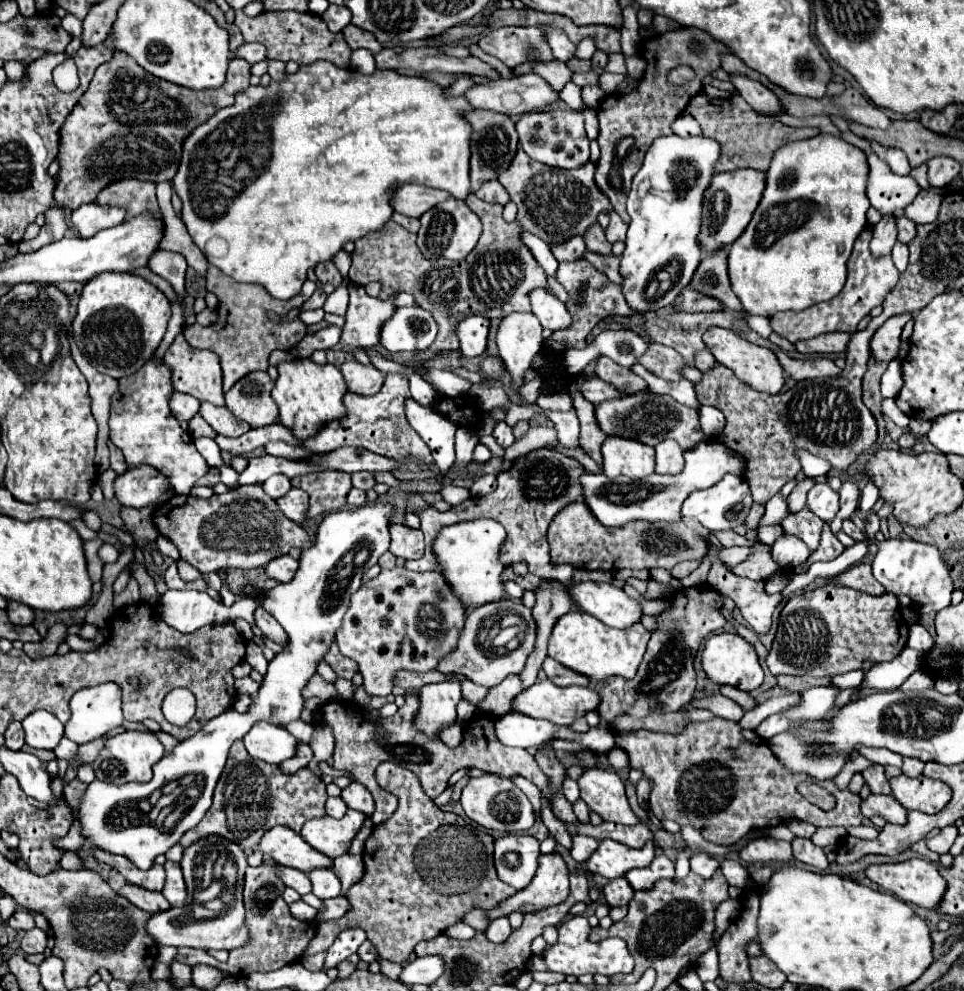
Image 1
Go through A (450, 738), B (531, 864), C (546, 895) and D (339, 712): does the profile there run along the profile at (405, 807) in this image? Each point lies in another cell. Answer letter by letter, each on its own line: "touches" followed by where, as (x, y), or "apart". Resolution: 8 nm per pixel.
A: apart
B: touches (496, 869)
C: touches (502, 901)
D: touches (391, 792)

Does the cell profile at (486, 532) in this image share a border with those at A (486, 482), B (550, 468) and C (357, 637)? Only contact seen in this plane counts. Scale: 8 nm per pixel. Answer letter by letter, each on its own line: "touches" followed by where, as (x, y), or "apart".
A: apart
B: touches (484, 518)
C: touches (454, 589)

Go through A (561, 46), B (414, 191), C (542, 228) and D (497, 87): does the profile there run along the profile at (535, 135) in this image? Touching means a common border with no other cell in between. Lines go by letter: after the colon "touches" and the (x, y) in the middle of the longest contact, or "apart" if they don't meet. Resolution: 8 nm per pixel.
A: apart
B: apart
C: touches (548, 165)
D: touches (537, 111)

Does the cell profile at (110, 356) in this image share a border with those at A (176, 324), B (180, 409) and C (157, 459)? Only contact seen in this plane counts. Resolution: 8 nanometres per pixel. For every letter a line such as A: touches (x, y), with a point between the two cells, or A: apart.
A: touches (165, 332)
B: apart
C: touches (137, 370)

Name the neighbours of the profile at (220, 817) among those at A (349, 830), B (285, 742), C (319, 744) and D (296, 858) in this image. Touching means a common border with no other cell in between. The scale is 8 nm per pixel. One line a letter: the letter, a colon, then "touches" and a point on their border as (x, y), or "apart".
A: touches (310, 818)
B: touches (255, 759)
C: touches (313, 771)
D: touches (272, 827)

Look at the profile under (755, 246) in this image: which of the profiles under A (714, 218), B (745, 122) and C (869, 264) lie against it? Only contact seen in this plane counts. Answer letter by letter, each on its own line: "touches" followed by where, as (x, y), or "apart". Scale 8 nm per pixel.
A: touches (754, 211)
B: touches (787, 144)
C: touches (840, 289)

